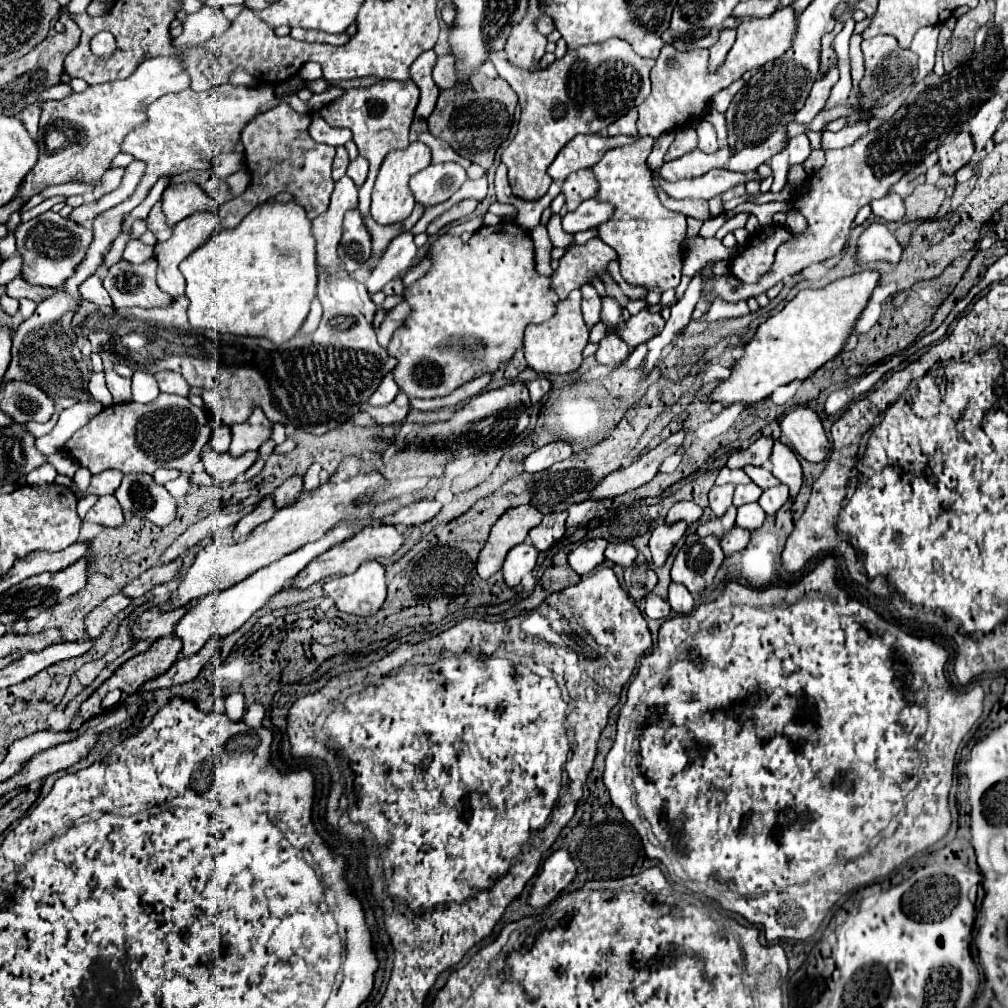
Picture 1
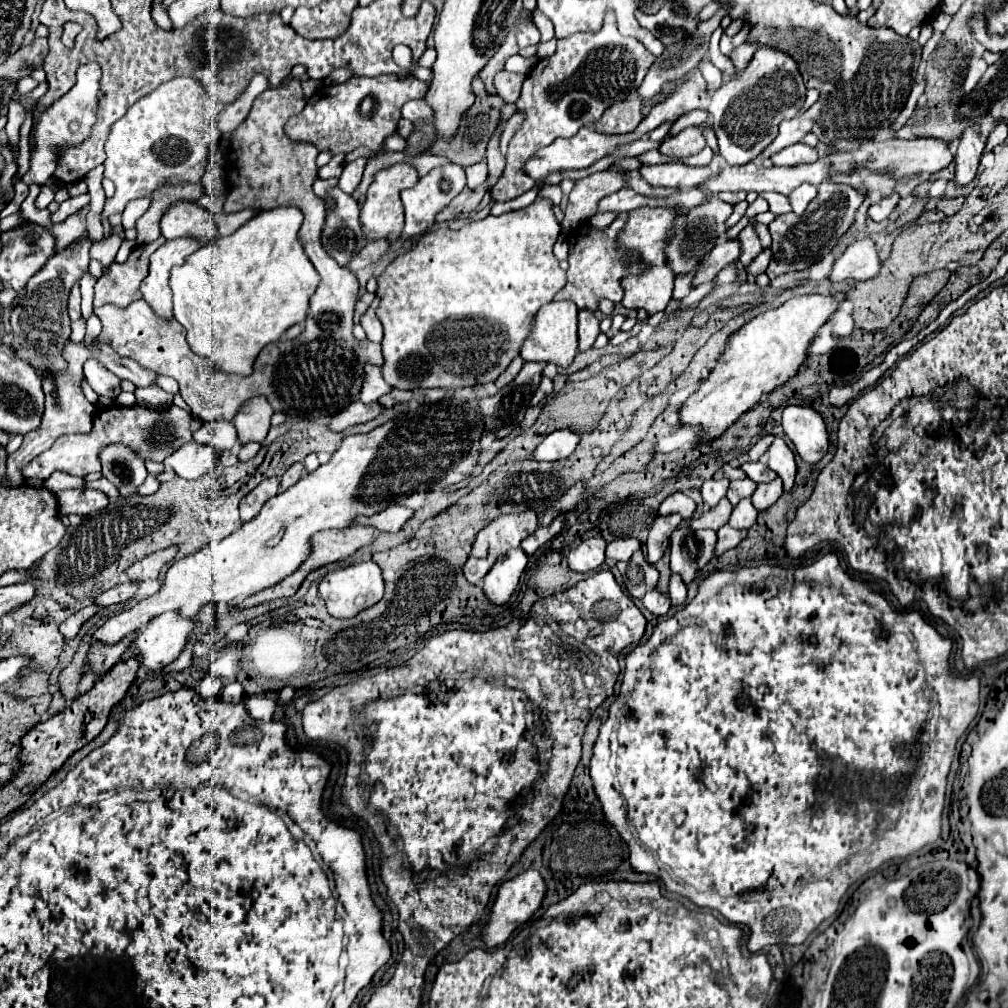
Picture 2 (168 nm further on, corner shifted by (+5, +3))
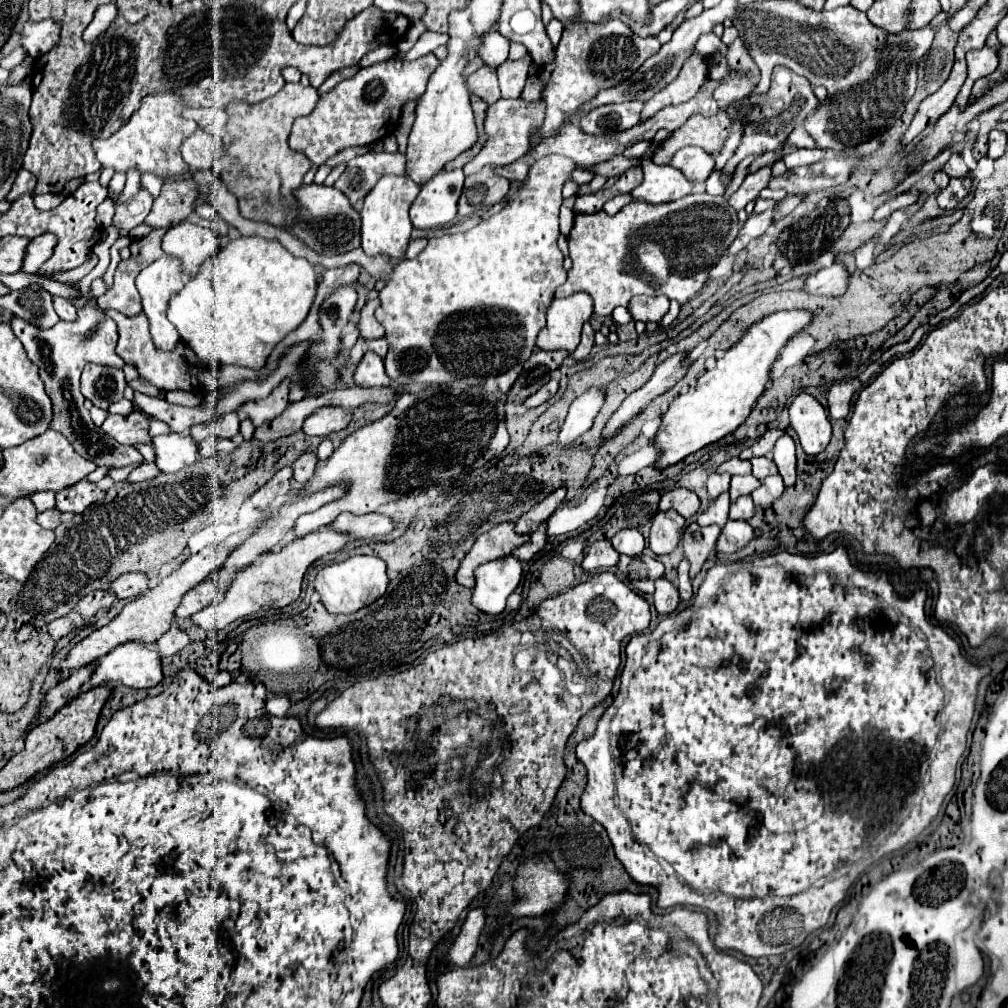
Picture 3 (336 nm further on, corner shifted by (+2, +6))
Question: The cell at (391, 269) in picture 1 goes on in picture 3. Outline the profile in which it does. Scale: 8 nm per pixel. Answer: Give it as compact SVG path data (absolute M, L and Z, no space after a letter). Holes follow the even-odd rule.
M442 170L428 184L422 186L418 198L410 208L414 228L440 228L450 224L458 212L458 198L464 184L464 172Z

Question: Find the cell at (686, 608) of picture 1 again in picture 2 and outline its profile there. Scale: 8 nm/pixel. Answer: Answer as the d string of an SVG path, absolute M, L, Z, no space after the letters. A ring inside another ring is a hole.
M671 575L671 581L669 581L669 597L671 597L671 605L673 605L673 607L685 605L687 587L685 587L685 583L681 581L679 575Z

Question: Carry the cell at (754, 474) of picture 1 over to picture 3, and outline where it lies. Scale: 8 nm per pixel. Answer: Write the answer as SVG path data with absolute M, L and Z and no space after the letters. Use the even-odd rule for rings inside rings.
M752 458L750 460L752 462L752 474L758 478L758 480L762 480L762 478L766 478L766 476L772 476L772 474L778 474L778 468L776 468L776 464L774 464L774 460L770 460L770 458Z

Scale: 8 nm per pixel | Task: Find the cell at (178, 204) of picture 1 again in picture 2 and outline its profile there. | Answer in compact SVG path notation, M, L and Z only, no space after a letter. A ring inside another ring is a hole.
M177 201L165 215L161 217L161 233L165 239L177 239L177 237L197 237L201 243L209 243L217 237L215 221L211 213L201 207L199 203L189 201Z

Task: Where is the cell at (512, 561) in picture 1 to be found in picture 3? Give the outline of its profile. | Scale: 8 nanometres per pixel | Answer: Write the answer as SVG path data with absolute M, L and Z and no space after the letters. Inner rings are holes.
M504 556L476 568L476 586L472 588L472 604L484 614L500 614L508 596L522 578L522 564L514 556Z

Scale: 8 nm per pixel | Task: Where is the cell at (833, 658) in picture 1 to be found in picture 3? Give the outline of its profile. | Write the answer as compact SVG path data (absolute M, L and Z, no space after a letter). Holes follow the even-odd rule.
M844 546L814 558L778 552L754 562L712 566L690 606L678 614L666 616L650 634L636 634L630 638L626 646L626 664L620 674L619 691L598 720L596 732L576 746L576 758L586 766L588 774L588 784L580 798L580 806L584 808L584 814L592 816L606 828L616 858L624 864L632 880L654 886L658 890L658 908L700 906L714 912L718 922L714 938L720 950L736 950L752 958L784 954L786 950L800 946L810 932L822 928L828 922L832 908L844 901L854 881L863 873L862 859L871 854L864 818L872 818L872 808L864 808L862 802L872 802L872 798L862 798L862 794L874 794L874 806L878 806L876 838L890 824L894 826L906 816L904 804L908 795L911 795L912 804L916 802L916 807L898 828L898 832L887 840L890 840L890 852L897 850L903 855L917 845L918 834L932 822L932 818L936 818L944 796L954 786L956 762L966 748L966 734L974 714L976 688L978 682L990 674L988 666L962 658L960 646L946 634L943 627L928 621L924 611L927 597L926 590L915 589L908 600L904 600L892 588L886 572L868 572L856 568L850 562ZM870 594L884 594L884 600L876 600Z

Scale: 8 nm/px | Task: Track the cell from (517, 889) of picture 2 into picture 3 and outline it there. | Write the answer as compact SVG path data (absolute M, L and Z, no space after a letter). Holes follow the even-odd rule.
M484 908L470 910L460 928L458 938L446 952L448 964L452 964L456 968L464 968L470 962L470 958L474 956L474 952L478 948L478 936L480 936L482 928L484 928Z

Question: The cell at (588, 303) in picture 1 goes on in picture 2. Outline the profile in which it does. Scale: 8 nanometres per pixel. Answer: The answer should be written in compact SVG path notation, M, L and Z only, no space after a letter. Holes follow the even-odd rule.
M581 309L579 311L579 351L587 351L599 333L601 329L595 313L589 309Z

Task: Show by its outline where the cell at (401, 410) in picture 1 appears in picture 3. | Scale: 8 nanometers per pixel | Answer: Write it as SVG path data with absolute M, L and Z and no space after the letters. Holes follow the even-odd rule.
M326 406L326 408L318 408L314 414L310 414L304 420L302 432L308 436L328 436L332 432L344 430L350 420L352 416L344 408Z

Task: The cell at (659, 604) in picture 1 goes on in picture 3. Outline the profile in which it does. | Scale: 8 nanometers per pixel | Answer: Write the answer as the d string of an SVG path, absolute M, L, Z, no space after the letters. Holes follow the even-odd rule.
M658 578L654 592L654 608L658 610L658 614L672 614L678 608L678 604L680 604L678 590L666 578Z

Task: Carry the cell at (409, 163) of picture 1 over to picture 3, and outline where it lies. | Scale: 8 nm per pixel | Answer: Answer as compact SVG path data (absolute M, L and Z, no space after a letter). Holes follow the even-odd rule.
M382 176L374 190L364 198L364 206L360 210L362 216L362 250L368 256L388 256L388 258L404 258L406 246L410 242L412 222L408 218L408 210L412 200L418 196L420 186L412 184L406 176Z

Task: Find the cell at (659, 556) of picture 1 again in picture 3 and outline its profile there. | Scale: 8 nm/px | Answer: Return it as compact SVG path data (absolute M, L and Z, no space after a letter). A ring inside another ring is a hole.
M672 510L666 512L656 512L652 518L652 528L650 528L650 548L654 554L670 554L680 538L682 530L686 526L686 520Z

